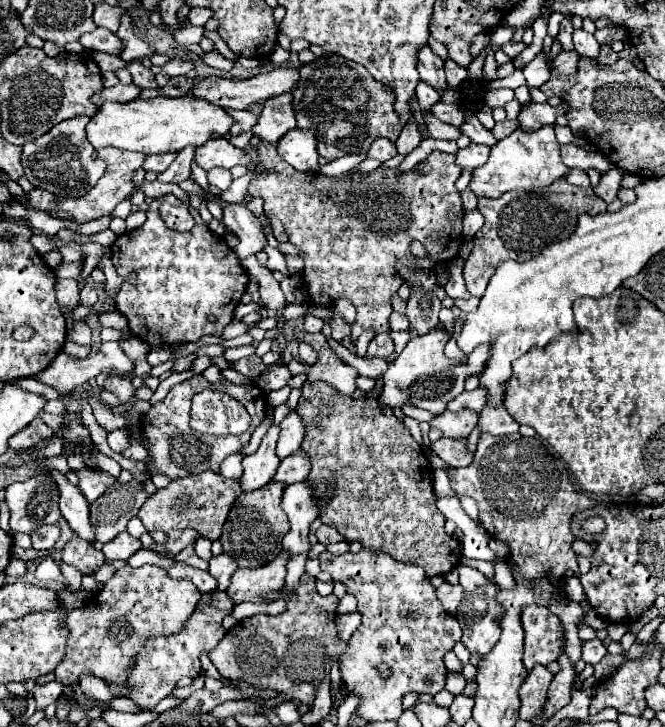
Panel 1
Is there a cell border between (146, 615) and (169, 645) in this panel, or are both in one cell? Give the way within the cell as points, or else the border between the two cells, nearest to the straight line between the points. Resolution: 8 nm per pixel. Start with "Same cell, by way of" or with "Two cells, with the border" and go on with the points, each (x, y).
Two cells, with the border (126, 679), (132, 670), (134, 657), (145, 645), (145, 642), (155, 636), (166, 636), (180, 632), (184, 628), (189, 616), (193, 615), (198, 604)

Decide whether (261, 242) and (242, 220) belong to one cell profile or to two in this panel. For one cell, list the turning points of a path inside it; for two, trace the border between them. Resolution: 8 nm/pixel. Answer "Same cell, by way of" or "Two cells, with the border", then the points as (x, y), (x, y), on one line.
Same cell, by way of (252, 231)

